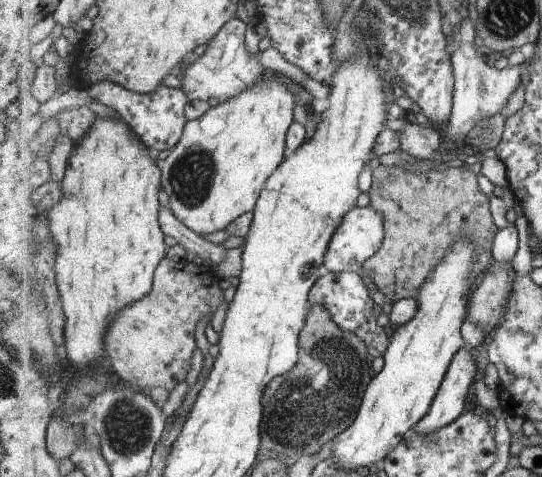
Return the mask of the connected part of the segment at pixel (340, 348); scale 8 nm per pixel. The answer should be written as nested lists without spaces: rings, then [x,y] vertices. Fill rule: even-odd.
[[[324,303],[311,307],[300,332],[300,355],[296,367],[285,375],[286,381],[276,399],[264,411],[264,425],[278,443],[282,443],[282,455],[290,455],[296,461],[298,455],[316,454],[334,437],[346,431],[354,423],[363,404],[366,387],[374,379],[371,355],[368,347],[356,333],[336,325],[332,313]]]

